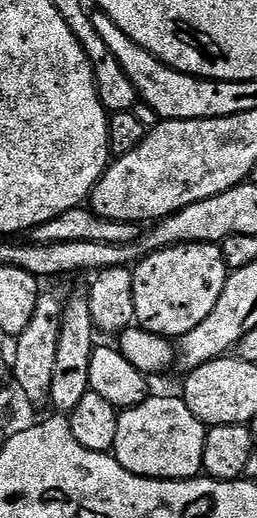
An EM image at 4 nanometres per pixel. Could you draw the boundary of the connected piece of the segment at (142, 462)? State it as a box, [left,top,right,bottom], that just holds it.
[111,395,206,480]

